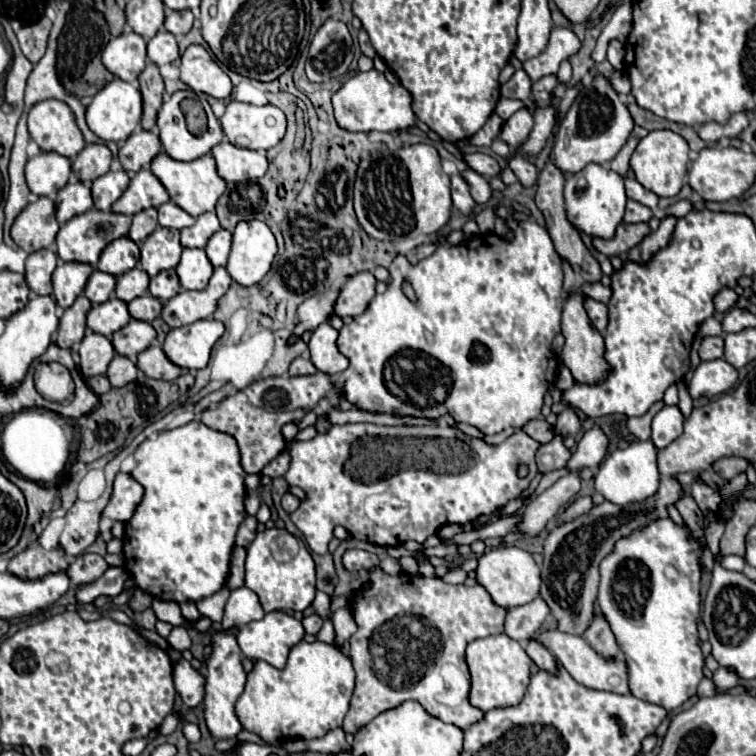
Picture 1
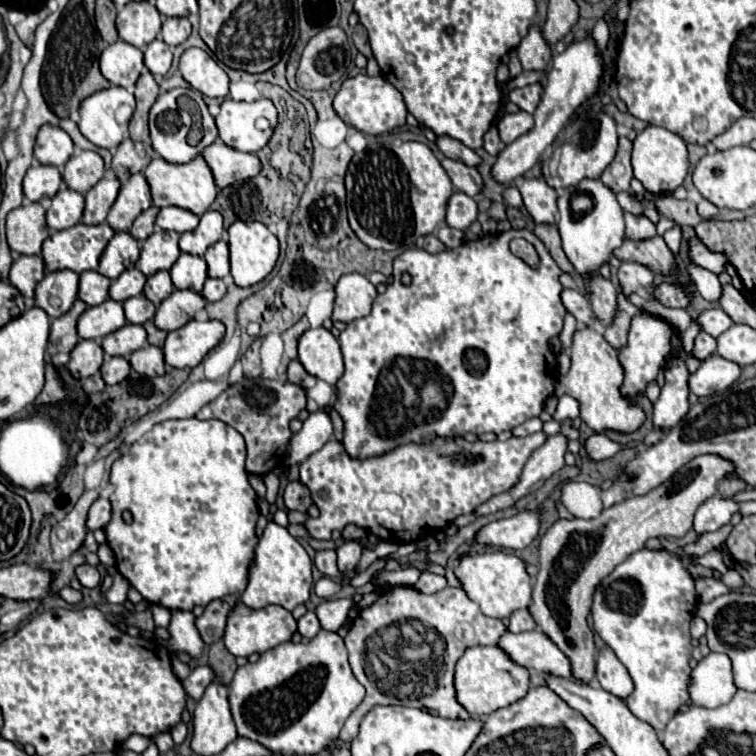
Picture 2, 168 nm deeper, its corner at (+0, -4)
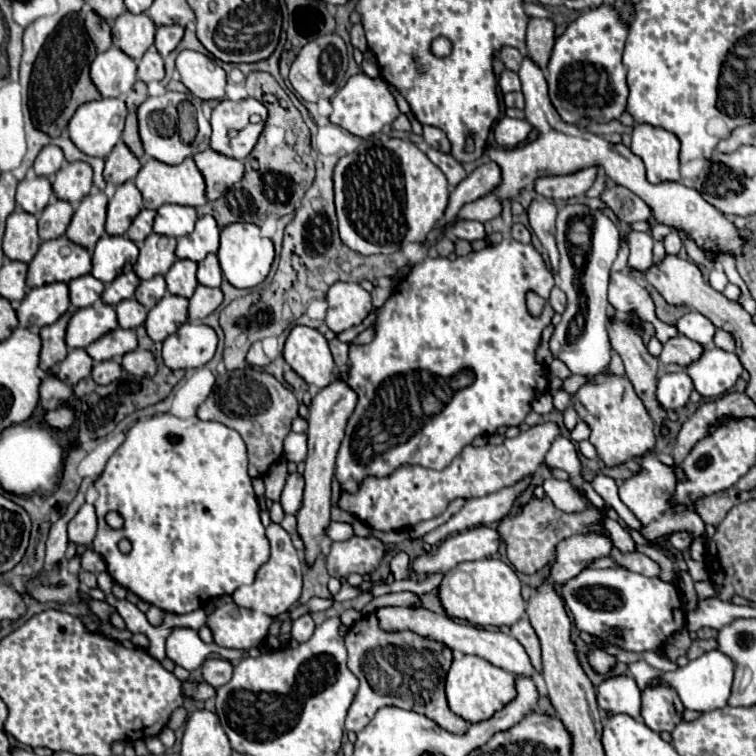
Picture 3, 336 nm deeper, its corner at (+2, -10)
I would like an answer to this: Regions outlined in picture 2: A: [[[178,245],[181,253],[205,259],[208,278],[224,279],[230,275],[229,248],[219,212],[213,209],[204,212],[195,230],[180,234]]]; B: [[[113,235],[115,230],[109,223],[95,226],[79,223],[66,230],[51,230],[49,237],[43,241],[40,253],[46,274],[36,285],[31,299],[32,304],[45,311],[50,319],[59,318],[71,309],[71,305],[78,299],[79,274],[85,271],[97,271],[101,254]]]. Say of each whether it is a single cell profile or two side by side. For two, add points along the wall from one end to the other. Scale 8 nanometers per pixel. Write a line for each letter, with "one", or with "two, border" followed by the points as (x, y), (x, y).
A: two, border (224, 238), (213, 243), (202, 256)
B: two, border (46, 273), (59, 269), (70, 269), (78, 275)

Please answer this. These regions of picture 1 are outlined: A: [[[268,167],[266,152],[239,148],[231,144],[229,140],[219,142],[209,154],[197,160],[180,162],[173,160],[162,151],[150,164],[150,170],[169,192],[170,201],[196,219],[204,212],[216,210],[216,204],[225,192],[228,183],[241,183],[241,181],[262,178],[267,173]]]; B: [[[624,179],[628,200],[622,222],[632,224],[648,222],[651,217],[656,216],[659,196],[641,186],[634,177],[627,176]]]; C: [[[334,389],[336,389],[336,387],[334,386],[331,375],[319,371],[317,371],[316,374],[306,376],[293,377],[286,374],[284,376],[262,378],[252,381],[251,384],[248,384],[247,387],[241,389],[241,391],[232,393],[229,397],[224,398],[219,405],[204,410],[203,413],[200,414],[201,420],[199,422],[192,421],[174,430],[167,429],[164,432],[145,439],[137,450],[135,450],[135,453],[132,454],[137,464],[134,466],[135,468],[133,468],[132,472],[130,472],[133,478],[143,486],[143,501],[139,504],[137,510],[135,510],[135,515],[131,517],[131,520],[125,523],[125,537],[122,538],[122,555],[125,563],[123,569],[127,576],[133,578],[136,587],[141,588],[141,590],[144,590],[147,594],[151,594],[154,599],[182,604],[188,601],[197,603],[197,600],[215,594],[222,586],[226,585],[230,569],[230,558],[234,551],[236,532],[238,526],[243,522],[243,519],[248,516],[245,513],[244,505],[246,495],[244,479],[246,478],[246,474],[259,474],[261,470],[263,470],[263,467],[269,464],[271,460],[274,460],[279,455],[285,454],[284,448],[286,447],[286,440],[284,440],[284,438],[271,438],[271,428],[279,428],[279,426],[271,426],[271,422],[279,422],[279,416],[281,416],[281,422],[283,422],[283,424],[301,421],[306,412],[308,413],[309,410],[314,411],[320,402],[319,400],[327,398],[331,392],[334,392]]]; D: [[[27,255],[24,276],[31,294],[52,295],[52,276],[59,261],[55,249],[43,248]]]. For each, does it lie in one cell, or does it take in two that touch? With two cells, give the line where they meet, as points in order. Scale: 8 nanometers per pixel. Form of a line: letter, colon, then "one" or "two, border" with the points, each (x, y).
A: two, border (211, 153), (218, 175), (226, 184)
B: two, border (628, 199), (635, 199), (655, 212)
C: two, border (199, 421), (217, 431), (223, 431), (234, 440), (239, 453), (240, 467), (246, 473)
D: one

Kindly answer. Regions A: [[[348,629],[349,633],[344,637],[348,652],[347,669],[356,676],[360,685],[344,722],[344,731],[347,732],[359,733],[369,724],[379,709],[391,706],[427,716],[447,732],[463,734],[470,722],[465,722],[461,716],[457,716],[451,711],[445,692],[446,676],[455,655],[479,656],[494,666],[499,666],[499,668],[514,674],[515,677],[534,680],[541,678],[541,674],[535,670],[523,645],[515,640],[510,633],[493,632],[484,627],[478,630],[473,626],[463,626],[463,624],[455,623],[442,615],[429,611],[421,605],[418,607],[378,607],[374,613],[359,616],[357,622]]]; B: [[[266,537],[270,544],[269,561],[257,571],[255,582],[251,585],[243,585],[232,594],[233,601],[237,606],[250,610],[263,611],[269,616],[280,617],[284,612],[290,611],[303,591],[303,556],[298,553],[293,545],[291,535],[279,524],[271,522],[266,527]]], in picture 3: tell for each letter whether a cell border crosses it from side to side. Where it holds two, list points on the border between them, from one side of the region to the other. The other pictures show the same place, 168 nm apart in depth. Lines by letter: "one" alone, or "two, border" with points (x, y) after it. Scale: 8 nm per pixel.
A: two, border (373, 613), (383, 629), (394, 632), (409, 629), (440, 641), (455, 654)
B: one

